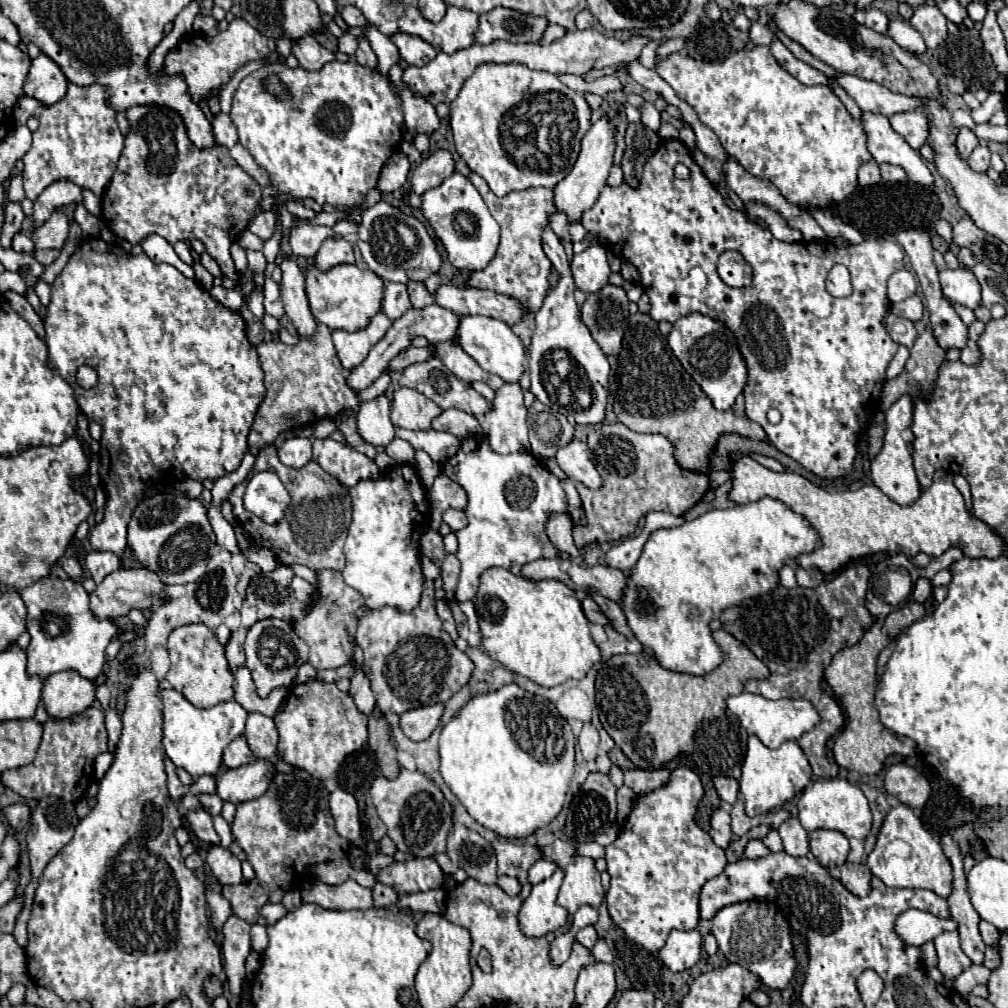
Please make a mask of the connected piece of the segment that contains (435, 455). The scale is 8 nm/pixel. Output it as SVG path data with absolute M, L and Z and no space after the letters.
M396 429L396 437L406 439L414 449L426 451L436 463L444 463L446 457L450 459L458 447L460 441L444 431L406 431L406 429Z

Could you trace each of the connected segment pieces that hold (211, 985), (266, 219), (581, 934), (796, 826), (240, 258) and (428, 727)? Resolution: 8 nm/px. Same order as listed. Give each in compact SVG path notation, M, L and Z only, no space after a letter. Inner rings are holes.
M210 977L210 979L206 981L206 985L204 985L204 993L206 993L206 997L208 997L210 1001L223 994L223 984L218 981L218 977Z
M268 211L268 213L258 213L258 215L250 221L248 229L250 229L254 235L258 235L262 241L268 241L268 239L272 237L272 233L274 233L274 223L276 223L276 217L274 217L272 211Z
M588 925L588 927L580 929L580 931L578 931L578 935L576 935L576 941L578 941L580 945L588 947L588 949L592 949L592 945L596 943L596 939L598 939L598 935L596 935L596 931L594 931L594 927L592 927L592 925Z
M796 817L786 819L778 833L784 843L784 851L792 857L810 857L810 843L808 843L808 831L798 823Z
M234 241L232 247L230 247L230 253L232 253L232 259L234 259L234 269L244 279L244 273L246 273L246 253L244 253L244 249Z
M442 703L410 709L410 711L406 711L406 713L400 715L400 729L404 731L404 735L408 739L412 739L412 741L424 741L438 727L442 711L444 711Z

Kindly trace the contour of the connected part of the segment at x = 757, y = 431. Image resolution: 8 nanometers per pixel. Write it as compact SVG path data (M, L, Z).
M646 313L630 317L612 375L612 401L614 415L620 423L636 433L660 433L670 439L670 443L674 443L676 463L690 471L708 469L708 453L722 433L738 433L748 439L766 437L764 429L746 417L742 401L730 411L716 411L712 407L712 401L684 371L666 339L658 333L658 323Z

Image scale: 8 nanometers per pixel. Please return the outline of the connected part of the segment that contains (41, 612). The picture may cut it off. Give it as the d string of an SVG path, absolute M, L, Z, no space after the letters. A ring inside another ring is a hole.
M56 575L42 577L34 585L20 591L26 603L26 631L30 633L30 645L26 649L28 675L38 675L46 679L58 671L78 671L84 679L96 679L106 669L104 649L116 635L116 625L112 619L94 621L88 607L88 593L82 583L72 579L60 579Z

